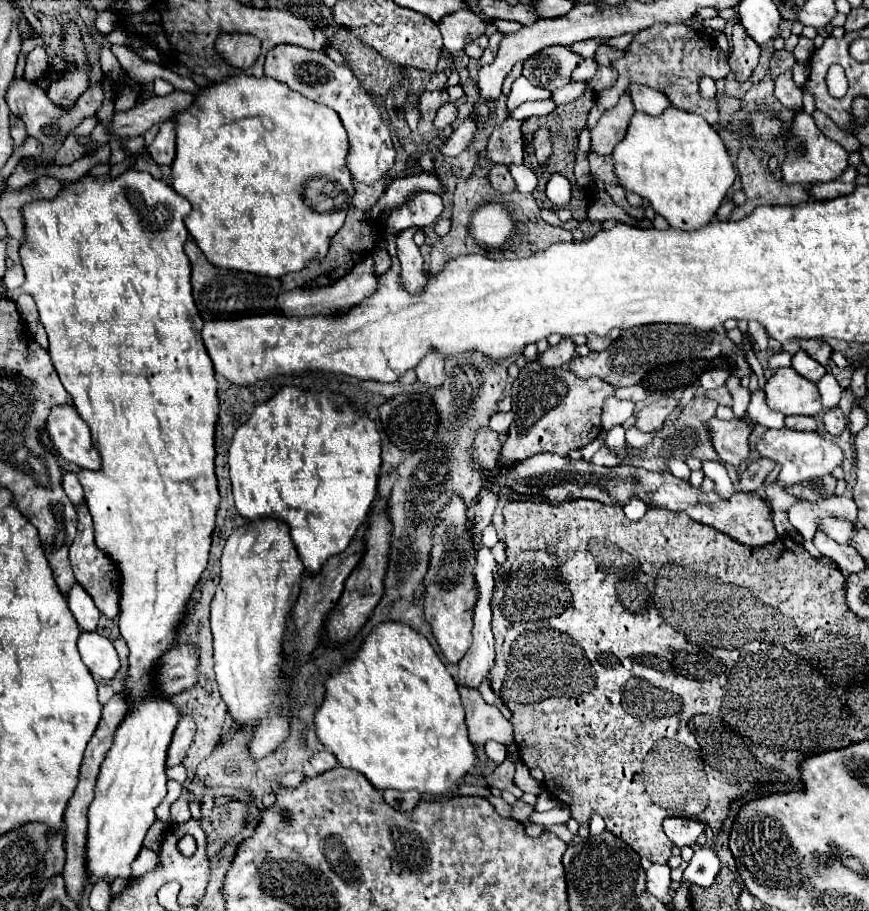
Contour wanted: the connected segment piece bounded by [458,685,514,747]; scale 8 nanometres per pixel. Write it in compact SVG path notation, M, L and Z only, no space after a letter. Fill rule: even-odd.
M460 685L458 693L460 693L462 705L466 709L466 727L468 727L472 745L484 747L488 741L498 741L502 745L510 745L514 741L510 721L504 719L496 707L490 707L480 697L478 689L468 689L468 687Z

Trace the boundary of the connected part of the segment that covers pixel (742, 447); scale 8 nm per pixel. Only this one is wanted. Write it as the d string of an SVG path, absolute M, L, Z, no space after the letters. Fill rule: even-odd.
M714 417L708 421L708 427L712 429L714 449L718 451L724 463L738 467L742 461L750 457L750 445L748 445L750 429L744 421L740 419L722 421Z

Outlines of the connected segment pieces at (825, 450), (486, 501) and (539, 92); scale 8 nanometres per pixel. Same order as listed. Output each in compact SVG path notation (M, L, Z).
M768 429L762 433L760 439L756 439L756 451L760 457L766 457L780 465L780 475L776 481L782 485L782 489L802 483L804 479L816 479L832 473L836 467L842 465L844 453L836 443L830 443L816 431L792 431L792 429Z
M482 491L480 493L480 503L476 507L472 507L472 535L474 535L474 543L480 545L480 533L482 529L492 521L492 513L496 509L498 497L490 491Z
M518 77L514 83L512 83L512 91L508 95L508 101L506 101L506 117L512 115L512 111L516 107L520 107L522 103L526 101L545 100L551 98L552 93L546 91L546 89L540 89L540 87L534 87L526 77Z

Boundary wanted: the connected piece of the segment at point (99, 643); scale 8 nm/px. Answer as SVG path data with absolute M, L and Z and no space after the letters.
M82 631L78 637L78 651L84 665L96 679L114 679L120 669L118 653L112 641L100 633Z

